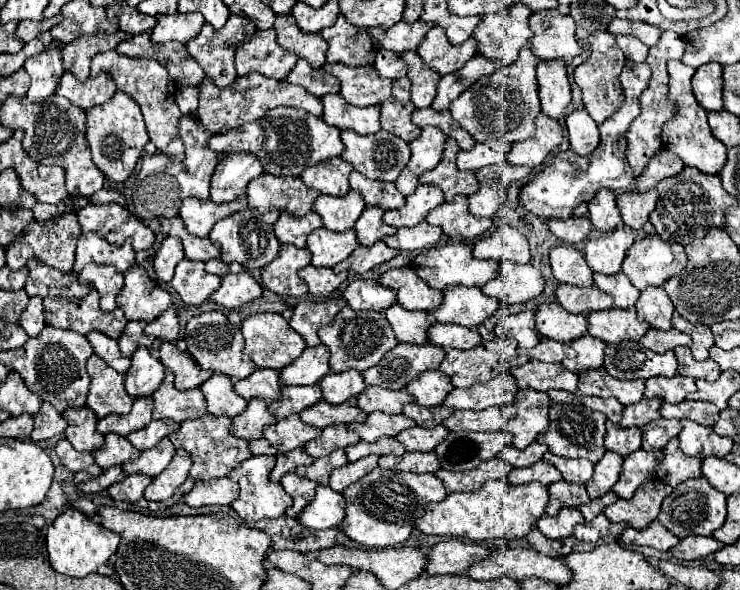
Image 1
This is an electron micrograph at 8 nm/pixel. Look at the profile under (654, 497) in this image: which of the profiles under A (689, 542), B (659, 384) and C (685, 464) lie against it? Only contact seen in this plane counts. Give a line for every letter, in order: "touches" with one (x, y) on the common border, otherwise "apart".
A: apart
B: apart
C: touches (663, 482)

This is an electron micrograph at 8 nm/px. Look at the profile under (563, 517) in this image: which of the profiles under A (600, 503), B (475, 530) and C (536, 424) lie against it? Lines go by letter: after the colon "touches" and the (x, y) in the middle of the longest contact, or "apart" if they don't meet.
A: touches (581, 514)
B: touches (537, 520)
C: apart

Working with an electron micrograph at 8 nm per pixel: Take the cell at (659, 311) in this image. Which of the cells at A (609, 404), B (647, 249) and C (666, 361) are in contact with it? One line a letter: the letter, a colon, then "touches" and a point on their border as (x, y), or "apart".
A: apart
B: touches (651, 286)
C: apart

